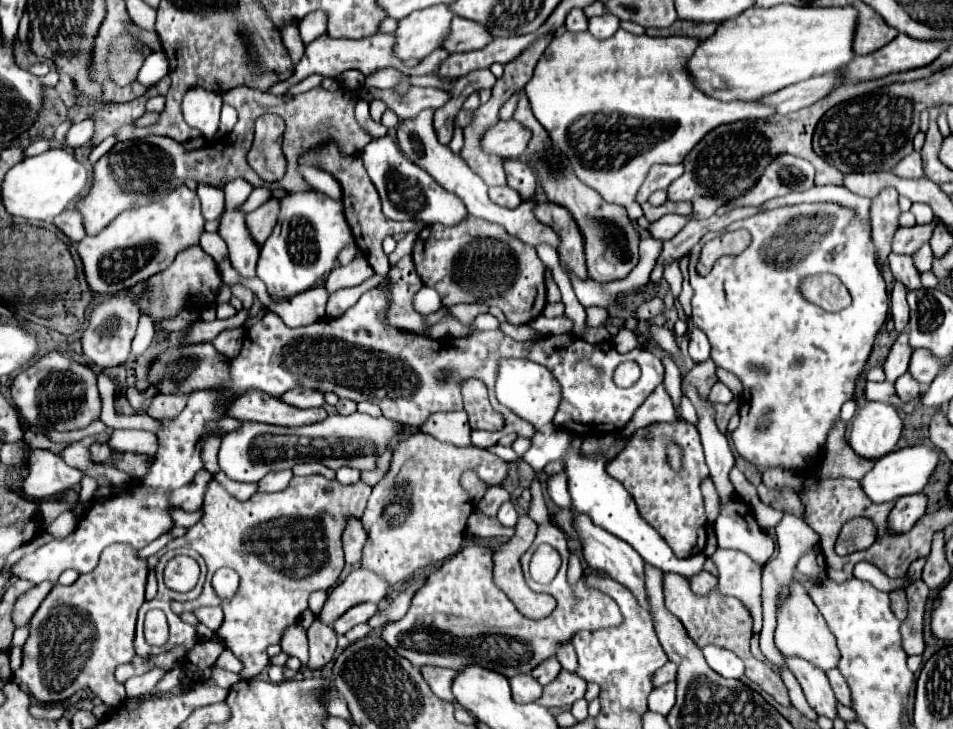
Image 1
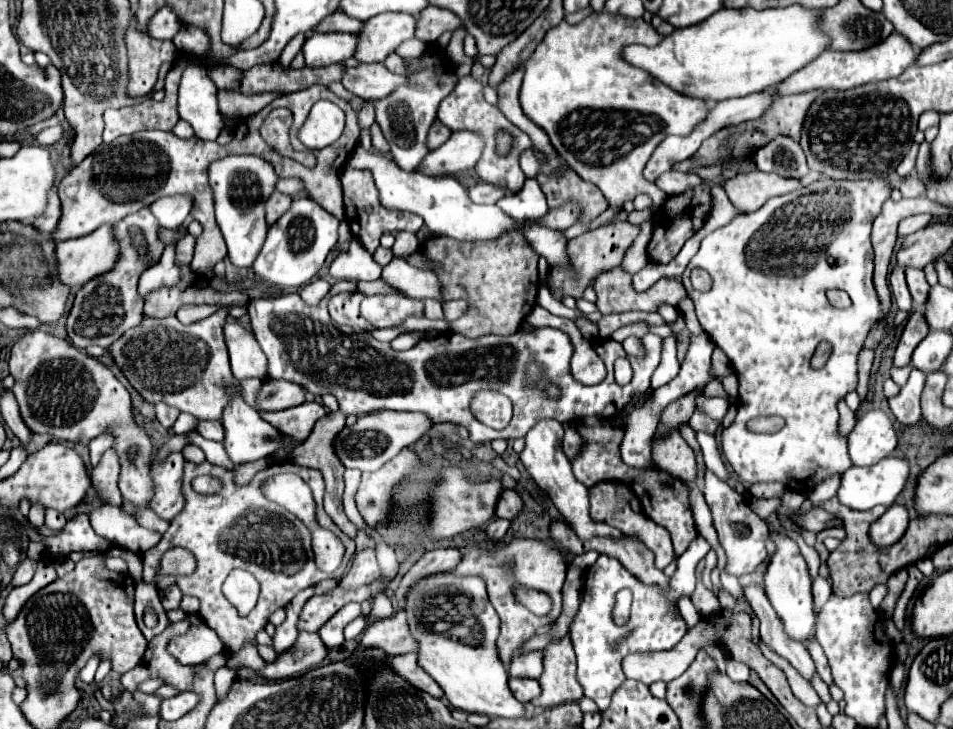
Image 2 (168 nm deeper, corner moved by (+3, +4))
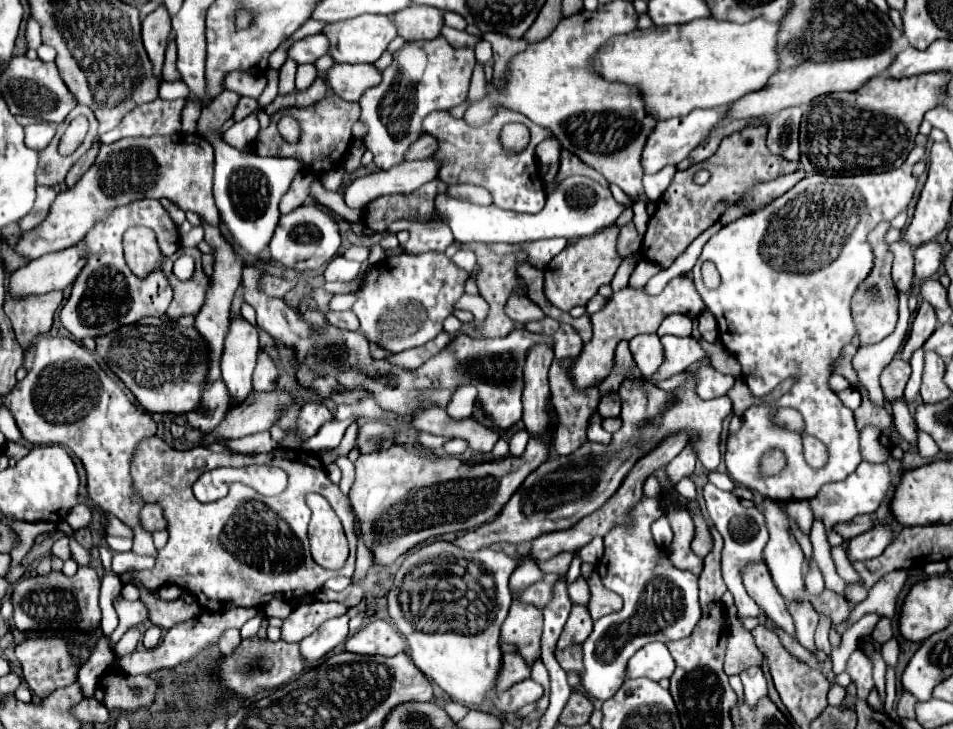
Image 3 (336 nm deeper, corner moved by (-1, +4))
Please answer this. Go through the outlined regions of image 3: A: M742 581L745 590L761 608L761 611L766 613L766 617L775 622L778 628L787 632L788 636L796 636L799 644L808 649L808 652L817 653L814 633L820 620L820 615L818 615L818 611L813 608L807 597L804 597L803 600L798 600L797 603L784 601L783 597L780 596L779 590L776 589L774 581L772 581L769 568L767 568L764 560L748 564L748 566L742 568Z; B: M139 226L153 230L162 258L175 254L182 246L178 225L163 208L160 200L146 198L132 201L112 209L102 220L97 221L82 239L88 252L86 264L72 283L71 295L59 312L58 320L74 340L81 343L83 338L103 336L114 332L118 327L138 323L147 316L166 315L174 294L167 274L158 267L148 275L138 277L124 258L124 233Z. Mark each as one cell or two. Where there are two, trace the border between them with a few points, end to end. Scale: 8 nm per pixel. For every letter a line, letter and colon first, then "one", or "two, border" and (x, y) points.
A: two, border (788, 603), (786, 609), (793, 621), (794, 633), (796, 635)
B: one

